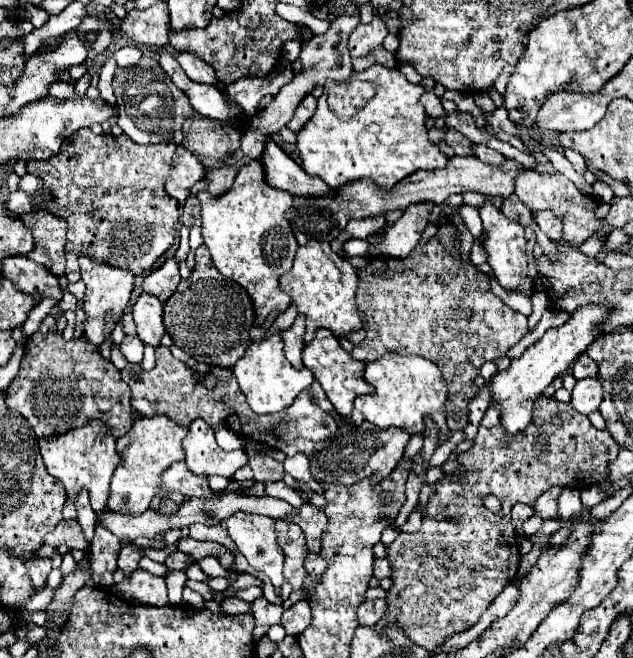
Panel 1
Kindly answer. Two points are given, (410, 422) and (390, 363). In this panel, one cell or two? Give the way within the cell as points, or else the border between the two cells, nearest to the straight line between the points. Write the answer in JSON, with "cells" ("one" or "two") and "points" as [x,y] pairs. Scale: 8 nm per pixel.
{"cells":"one","points":[[404,392]]}

